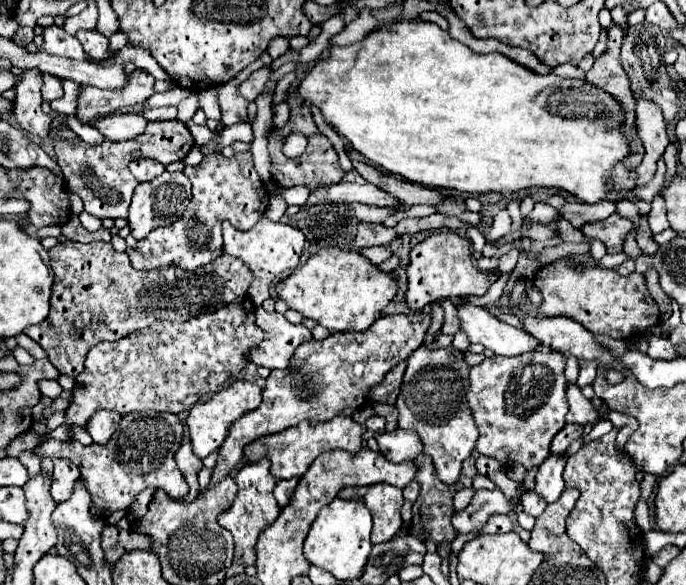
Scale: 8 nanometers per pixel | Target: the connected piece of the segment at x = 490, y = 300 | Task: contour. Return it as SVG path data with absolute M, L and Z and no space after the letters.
M504 273L504 275L500 275L498 277L498 281L488 289L488 293L486 295L482 295L482 297L466 297L464 301L470 301L472 305L494 305L498 299L500 299L500 295L502 295L502 291L504 291L504 285L508 283L508 279L510 279L512 275L510 273Z

